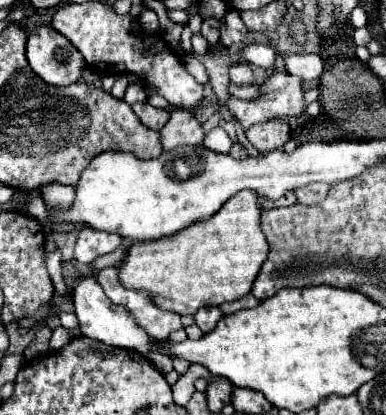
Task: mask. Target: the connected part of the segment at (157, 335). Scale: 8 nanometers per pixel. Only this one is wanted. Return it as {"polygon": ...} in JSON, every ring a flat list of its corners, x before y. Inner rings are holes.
{"polygon":[[106,267,98,273,98,283,102,285,106,297,124,307,134,319,136,323,156,341,164,341,170,337,172,331,182,329,180,323,180,315,172,313,172,311,160,311,156,305,150,303,148,295,144,291,130,291,124,289,118,283,116,277,116,269,114,267]]}

